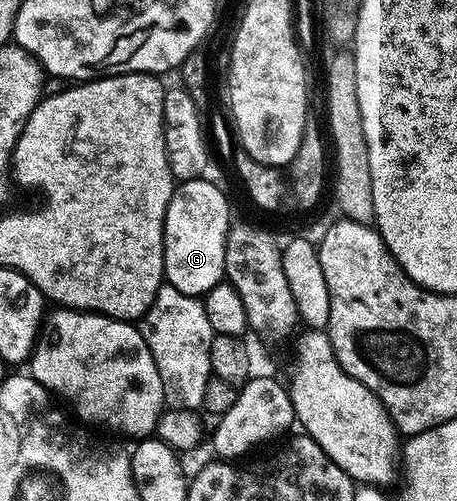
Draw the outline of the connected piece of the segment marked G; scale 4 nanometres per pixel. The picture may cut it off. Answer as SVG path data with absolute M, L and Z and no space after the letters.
M208 179L180 181L169 199L163 228L163 275L170 288L190 297L202 298L224 280L225 247L230 231L231 205L227 197Z

